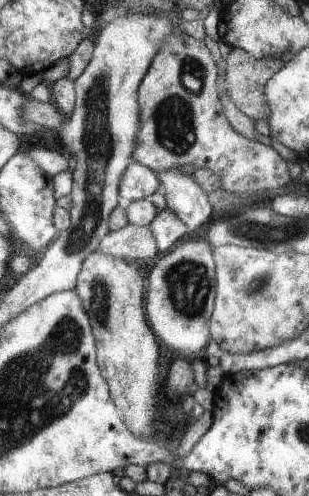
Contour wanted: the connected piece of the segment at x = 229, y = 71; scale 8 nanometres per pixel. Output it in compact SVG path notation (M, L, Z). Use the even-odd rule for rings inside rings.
M232 48L227 55L226 64L226 87L231 101L242 111L246 116L251 118L254 122L263 120L271 116L272 109L268 103L268 94L265 87L267 82L271 80L285 65L286 62L281 60L281 57L267 57L258 59L249 52L243 49Z

